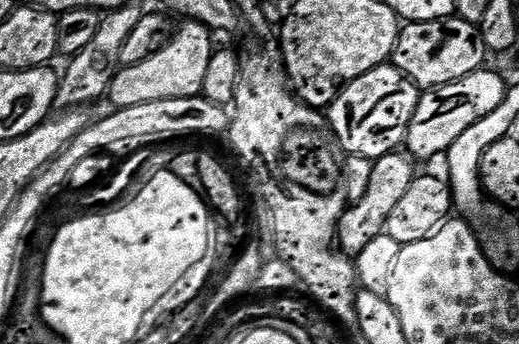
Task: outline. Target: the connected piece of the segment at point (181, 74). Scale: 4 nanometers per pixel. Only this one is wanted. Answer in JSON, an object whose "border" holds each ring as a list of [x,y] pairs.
{"border":[[[187,19],[183,23],[175,38],[172,41],[170,38],[152,57],[120,68],[116,73],[109,94],[109,101],[115,109],[137,107],[137,103],[153,103],[156,99],[185,99],[202,94],[205,70],[213,52],[213,33],[201,21]]]}

